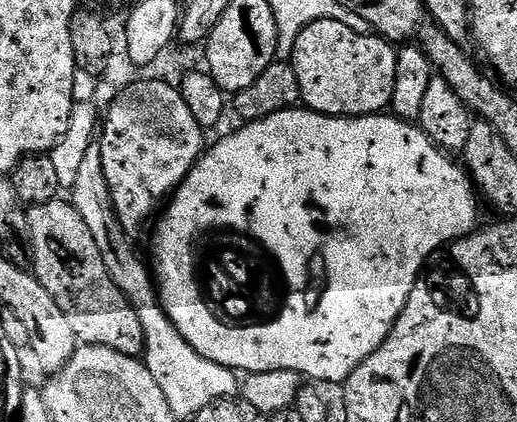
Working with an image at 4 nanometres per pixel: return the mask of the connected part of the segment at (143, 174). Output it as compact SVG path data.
M135 81L112 103L111 110L105 113L101 121L97 153L99 149L99 165L103 168L103 181L107 184L106 196L115 209L116 219L124 234L132 235L151 216L154 218L161 203L178 189L205 152L203 137L205 130L199 126L197 119L193 119L182 92L167 81Z

